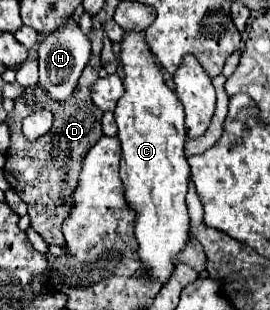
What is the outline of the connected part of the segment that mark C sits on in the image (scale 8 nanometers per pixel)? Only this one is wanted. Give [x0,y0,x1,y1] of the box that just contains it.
[114,31,190,285]

